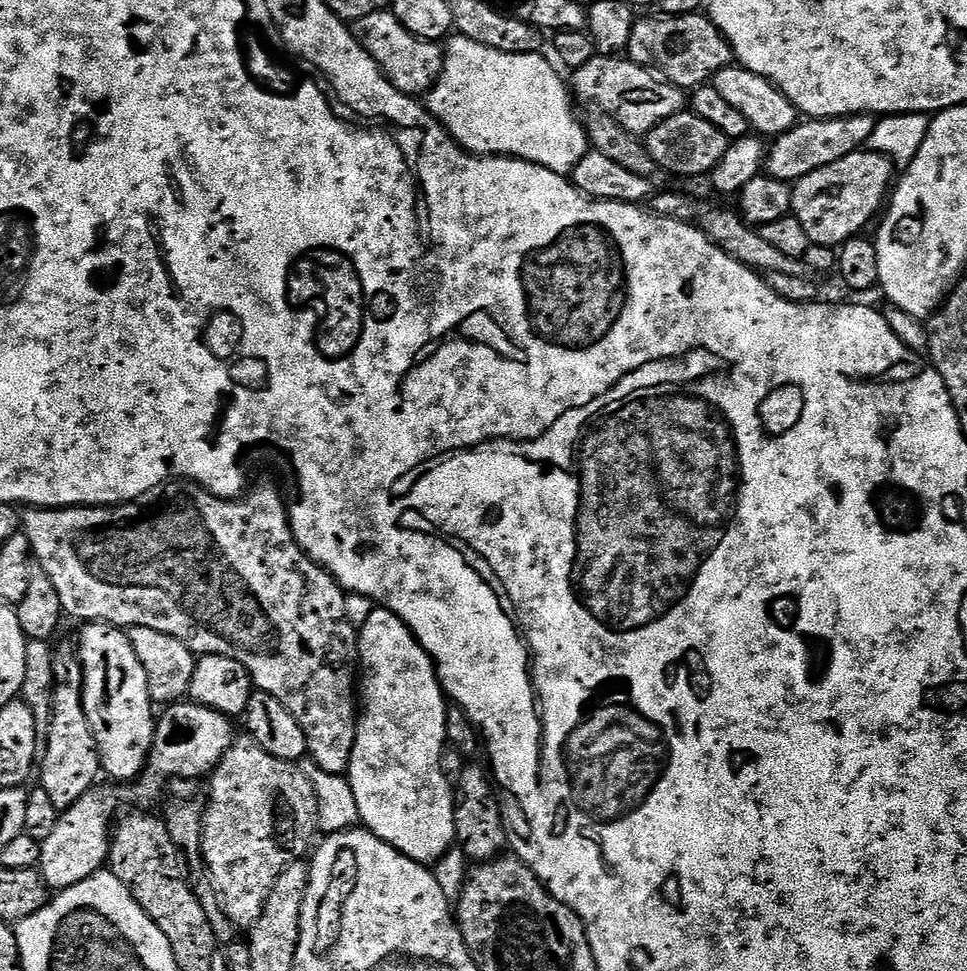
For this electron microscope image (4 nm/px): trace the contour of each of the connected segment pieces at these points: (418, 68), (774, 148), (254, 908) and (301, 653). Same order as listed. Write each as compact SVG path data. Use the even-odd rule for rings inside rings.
M391 10L366 14L366 18L355 21L351 29L362 50L366 50L366 54L378 62L384 77L402 94L420 98L431 92L438 82L444 69L444 48L435 40L423 40L410 34L410 30L398 22Z
M868 114L835 116L829 120L805 119L771 141L766 150L767 175L795 182L806 178L806 174L814 174L814 170L822 170L822 166L839 162L846 154L867 149L876 122L877 117Z
M247 734L237 735L232 741L232 749L224 756L224 761L212 774L210 778L212 783L212 801L209 802L208 808L204 812L204 846L202 849L202 857L204 856L204 864L208 867L208 872L212 875L212 884L216 887L215 895L218 897L218 903L223 908L224 913L228 915L229 920L237 929L251 930L262 918L266 902L270 898L270 894L274 890L274 882L278 882L278 878L286 871L291 864L303 861L309 855L308 843L312 840L312 835L318 832L318 798L314 786L310 782L310 778L304 772L303 767L297 766L291 760L283 760L282 758L274 758L274 754L268 751L252 739Z
M176 482L163 493L165 496L160 508L154 509L149 516L138 517L137 520L132 520L132 510L134 510L132 504L121 504L110 508L29 507L22 516L22 535L30 538L32 554L39 571L47 574L50 582L54 582L54 590L58 590L58 598L62 598L65 617L73 616L74 619L80 620L79 622L114 624L125 630L150 626L150 630L176 636L191 652L196 653L197 657L225 656L234 658L234 662L242 662L242 666L246 666L246 670L252 676L253 685L259 691L278 698L278 702L282 702L286 710L294 714L298 726L302 726L306 734L311 763L335 776L344 776L350 766L356 741L358 628L350 622L346 612L346 593L339 582L325 568L314 563L304 553L299 542L293 540L292 524L288 520L288 504L281 489L279 492L268 484L260 484L256 489L254 488L235 500L223 500L221 496L206 491L201 484Z

